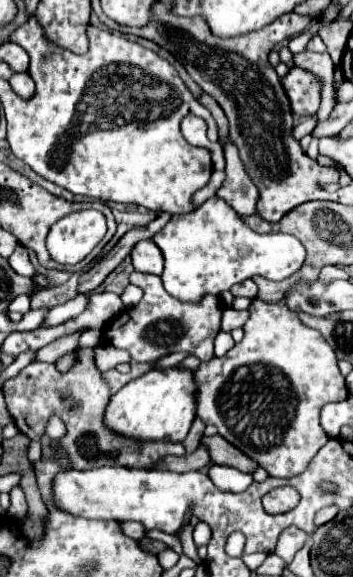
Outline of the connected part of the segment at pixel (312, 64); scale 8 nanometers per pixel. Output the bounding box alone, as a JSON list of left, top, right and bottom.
[294,51,336,121]

